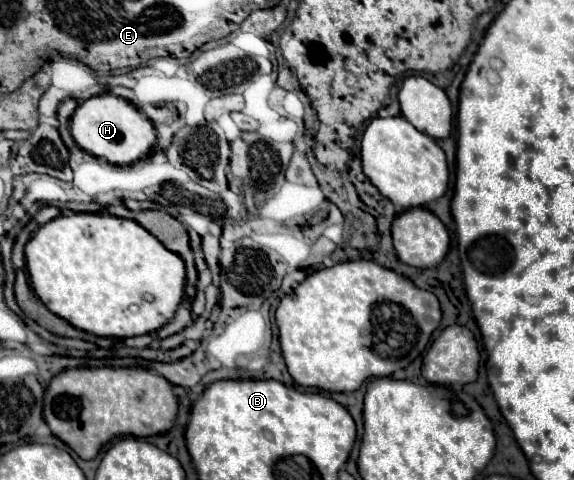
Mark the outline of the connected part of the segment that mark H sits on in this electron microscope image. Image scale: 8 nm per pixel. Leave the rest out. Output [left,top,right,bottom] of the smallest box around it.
[70,93,156,165]

